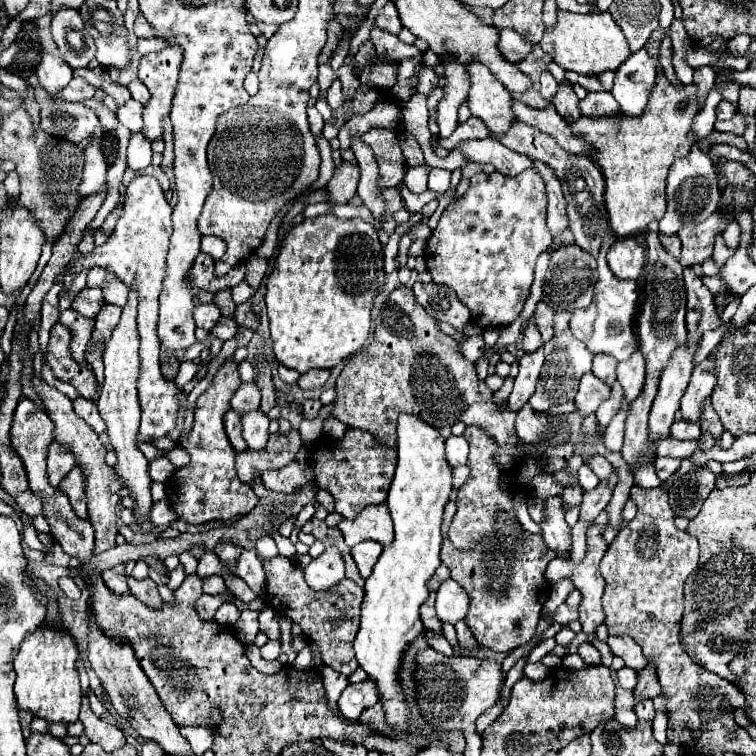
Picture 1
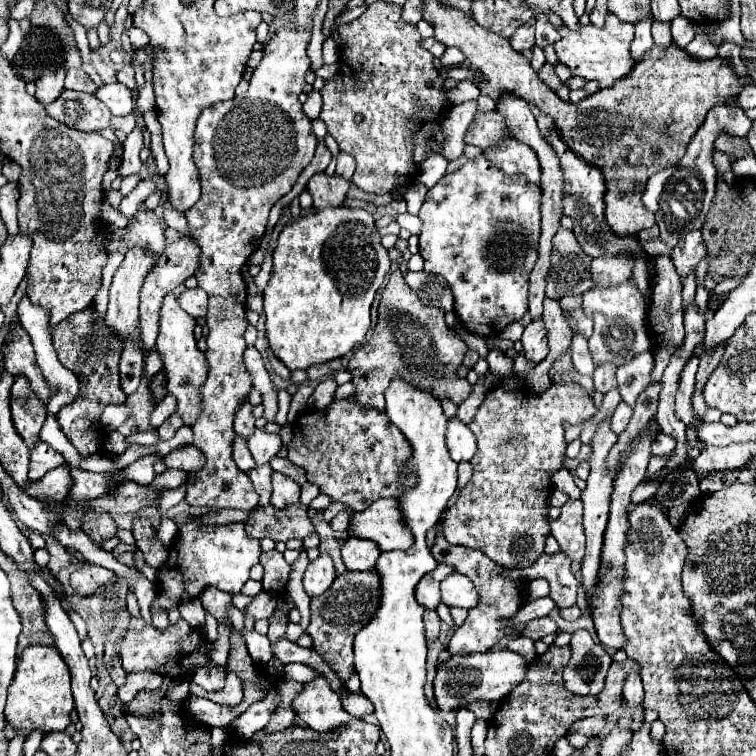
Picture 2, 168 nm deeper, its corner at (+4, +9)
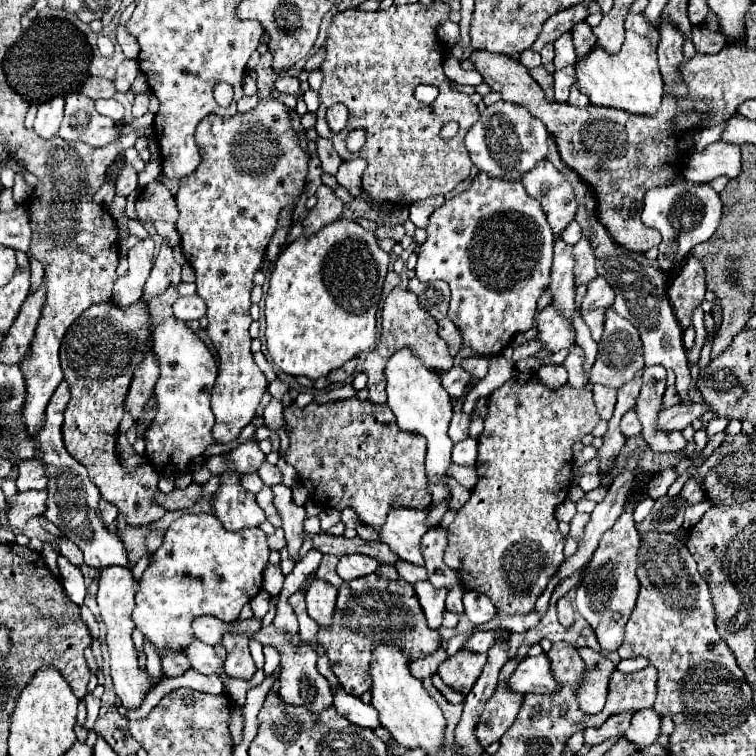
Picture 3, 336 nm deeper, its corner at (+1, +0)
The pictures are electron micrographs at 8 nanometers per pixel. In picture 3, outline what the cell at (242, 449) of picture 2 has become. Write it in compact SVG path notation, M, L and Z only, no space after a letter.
M250 473L250 475L246 475L246 477L242 477L242 481L240 481L240 483L242 483L242 487L244 487L246 491L250 491L250 493L254 493L254 495L258 493L258 489L262 489L262 487L264 487L262 479L260 479L258 475L252 475L252 473Z

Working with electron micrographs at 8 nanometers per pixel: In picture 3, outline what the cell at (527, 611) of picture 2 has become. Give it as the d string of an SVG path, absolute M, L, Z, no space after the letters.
M478 631L474 633L464 645L462 649L464 651L470 651L470 653L486 653L488 647L498 639L500 635L496 631Z

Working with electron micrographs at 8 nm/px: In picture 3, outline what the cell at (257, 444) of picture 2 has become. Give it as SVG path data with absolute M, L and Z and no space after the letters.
M264 463L262 469L258 471L260 479L264 481L264 485L268 487L274 487L278 483L282 483L282 471L276 467L276 465L270 465L270 463Z

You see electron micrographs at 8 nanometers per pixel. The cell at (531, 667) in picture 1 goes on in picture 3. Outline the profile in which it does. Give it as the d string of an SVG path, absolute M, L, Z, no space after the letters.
M515 657L510 658L506 665L502 667L496 691L486 701L484 711L478 717L476 739L482 745L482 749L492 745L494 741L500 741L502 735L510 729L510 725L514 723L514 719L520 711L523 695L512 692L507 685L508 677L514 673L519 662L520 660Z

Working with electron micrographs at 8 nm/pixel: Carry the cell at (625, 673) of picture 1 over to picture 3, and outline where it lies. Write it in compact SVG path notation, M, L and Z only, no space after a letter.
M640 709L626 731L626 739L640 751L654 745L660 737L660 715L654 709Z

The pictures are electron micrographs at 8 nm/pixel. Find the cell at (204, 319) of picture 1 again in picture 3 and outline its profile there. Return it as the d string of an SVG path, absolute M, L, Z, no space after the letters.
M198 295L190 297L180 297L174 305L174 317L180 321L190 321L190 319L200 319L206 313L206 303Z

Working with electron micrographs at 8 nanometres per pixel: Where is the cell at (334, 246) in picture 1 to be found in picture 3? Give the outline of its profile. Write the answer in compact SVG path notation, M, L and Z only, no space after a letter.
M338 219L312 237L298 237L274 263L266 295L266 347L272 361L288 375L306 375L310 379L326 377L376 341L376 311L390 257L378 247L372 231L362 229L356 221Z

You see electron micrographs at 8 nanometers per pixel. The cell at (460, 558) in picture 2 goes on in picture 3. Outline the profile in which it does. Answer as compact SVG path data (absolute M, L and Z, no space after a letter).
M458 651L454 657L446 659L440 665L438 675L448 687L456 689L458 693L462 693L466 697L470 693L470 689L474 687L474 681L480 677L484 663L486 663L486 655Z

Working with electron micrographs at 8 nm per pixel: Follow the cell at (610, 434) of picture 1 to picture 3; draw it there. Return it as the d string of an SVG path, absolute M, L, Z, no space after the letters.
M630 409L630 411L622 417L620 427L622 427L622 433L624 433L626 437L638 435L638 433L642 431L642 425L640 425L640 421L638 421L638 417L636 417L636 411L634 411L634 409Z

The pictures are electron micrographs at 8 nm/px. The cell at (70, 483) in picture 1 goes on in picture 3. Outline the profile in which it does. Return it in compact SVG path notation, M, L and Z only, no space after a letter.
M24 491L6 499L8 523L14 529L24 529L28 519L46 511L46 491Z

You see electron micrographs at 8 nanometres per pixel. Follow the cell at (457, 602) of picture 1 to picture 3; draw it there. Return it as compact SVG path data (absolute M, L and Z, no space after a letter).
M466 591L462 601L464 601L464 607L466 607L464 613L468 615L468 619L474 625L488 623L496 615L496 607L492 605L492 601L478 591Z

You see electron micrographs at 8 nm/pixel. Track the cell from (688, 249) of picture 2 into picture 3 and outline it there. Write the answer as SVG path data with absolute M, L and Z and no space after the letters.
M692 255L688 257L684 269L680 275L672 281L668 289L668 297L674 309L676 319L686 329L692 323L692 311L704 301L706 283L704 283L704 269L700 261L696 261Z

